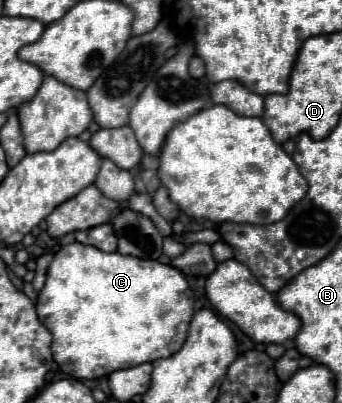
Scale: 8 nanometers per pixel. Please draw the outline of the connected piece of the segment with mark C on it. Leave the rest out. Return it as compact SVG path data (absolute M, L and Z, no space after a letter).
M70 243L54 255L46 275L36 311L52 331L54 361L76 379L100 379L116 369L170 357L186 341L194 293L172 265Z

